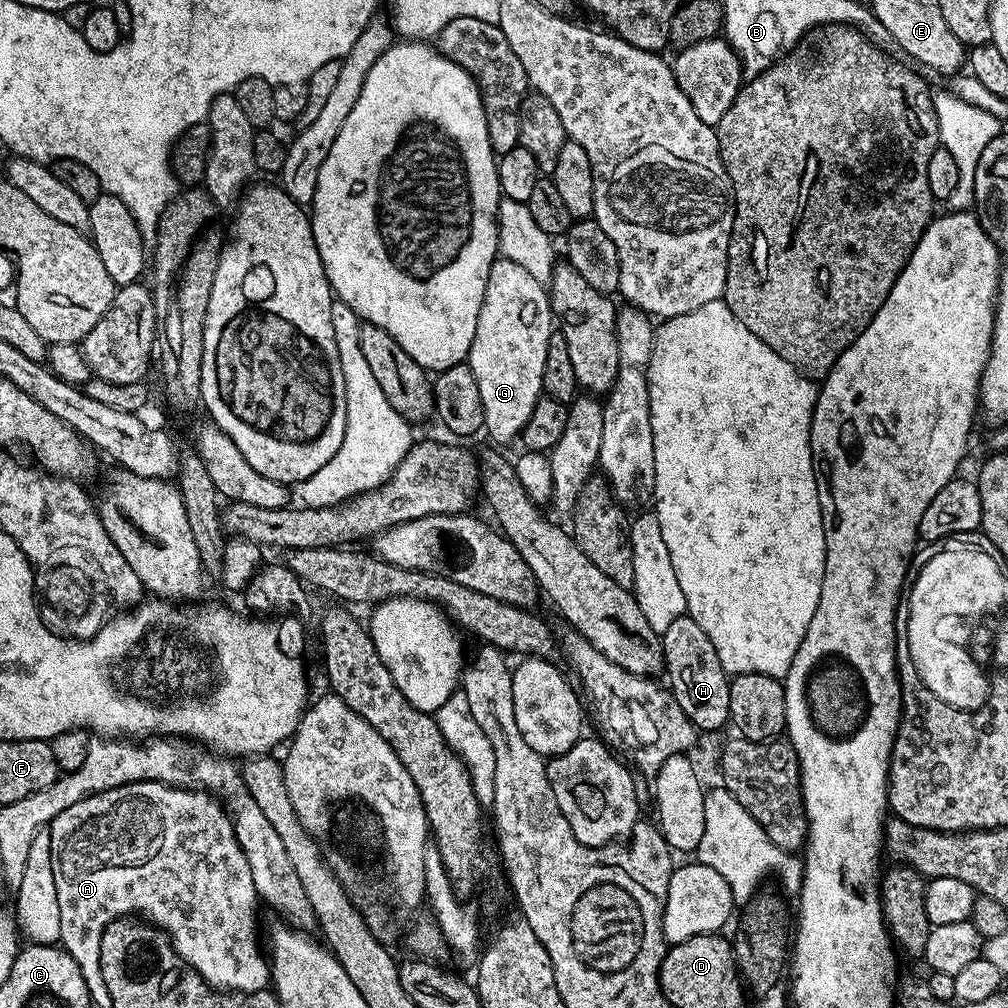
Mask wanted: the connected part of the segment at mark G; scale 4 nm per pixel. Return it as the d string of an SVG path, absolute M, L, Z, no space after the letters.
M497 258L490 266L474 342L466 363L478 378L482 393L484 428L497 445L523 433L544 391L542 370L546 370L546 346L554 331L552 302L545 285L532 277L518 262Z

